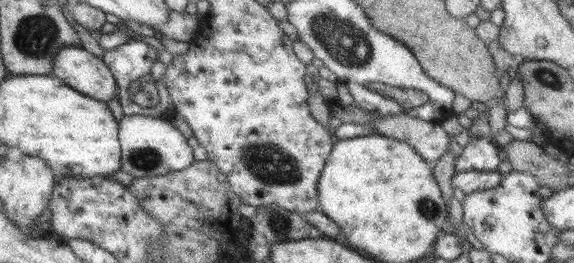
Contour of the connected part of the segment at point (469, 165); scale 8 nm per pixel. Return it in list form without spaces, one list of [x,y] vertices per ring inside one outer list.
[[[473,139],[455,160],[456,171],[492,171],[502,160],[501,147],[489,139]]]

